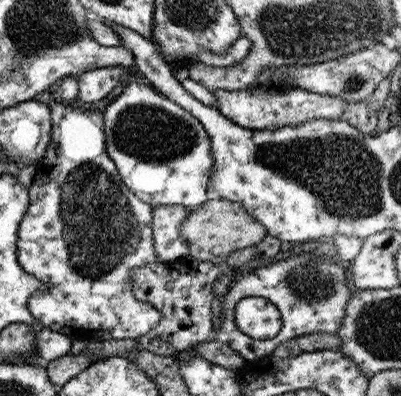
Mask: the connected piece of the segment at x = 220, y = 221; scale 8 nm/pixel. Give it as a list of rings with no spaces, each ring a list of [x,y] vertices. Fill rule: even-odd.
[[[210,196],[205,204],[190,211],[190,214],[186,215],[185,220],[181,223],[180,237],[190,244],[189,256],[196,260],[214,261],[224,269],[222,276],[216,280],[218,281],[218,286],[214,290],[216,299],[220,299],[227,294],[229,284],[232,282],[233,274],[226,270],[224,259],[235,250],[257,245],[269,235],[253,219],[246,212],[246,208],[240,204]]]

